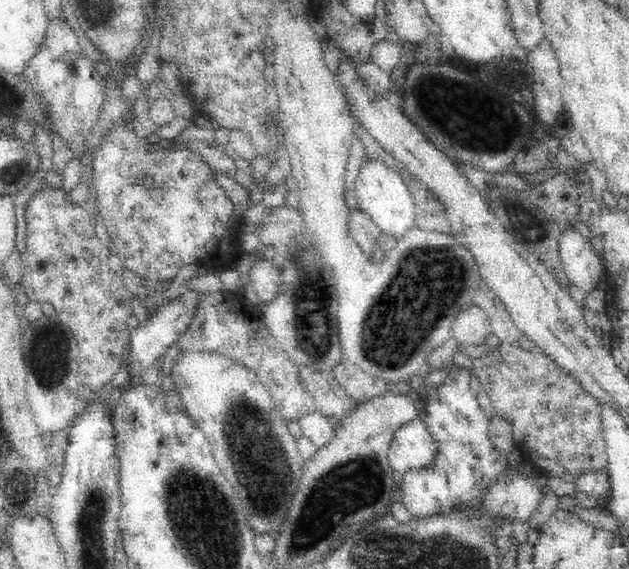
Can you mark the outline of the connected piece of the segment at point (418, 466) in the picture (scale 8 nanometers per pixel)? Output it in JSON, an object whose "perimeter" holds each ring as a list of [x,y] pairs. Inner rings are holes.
{"perimeter":[[[423,420],[410,422],[402,426],[394,436],[390,449],[390,466],[398,475],[426,471],[436,465],[440,455],[440,444],[430,433]]]}

